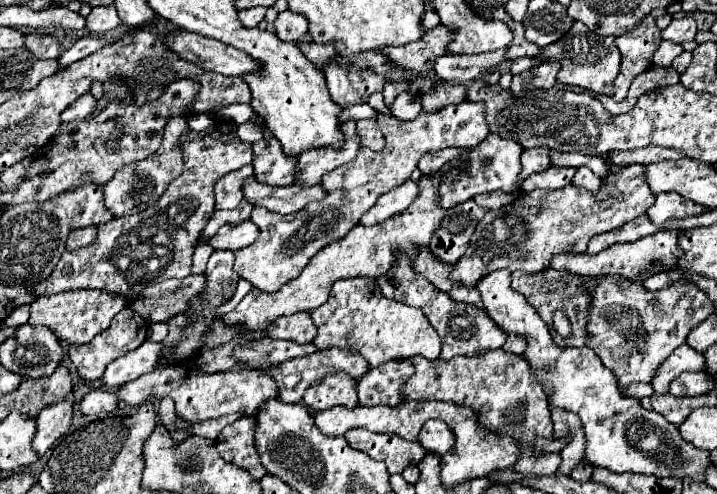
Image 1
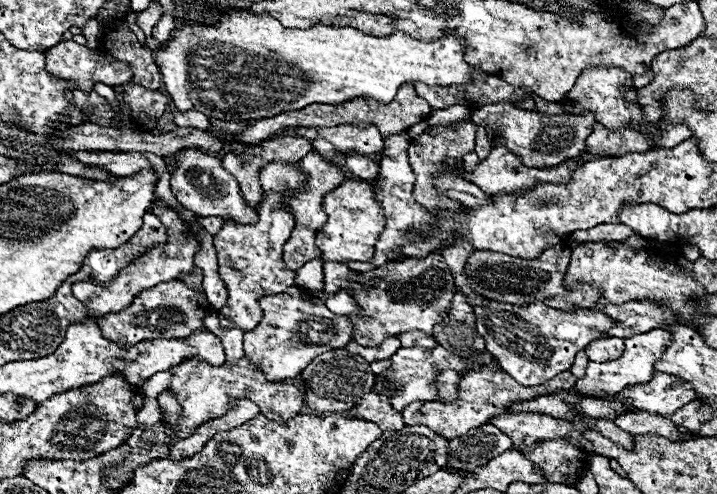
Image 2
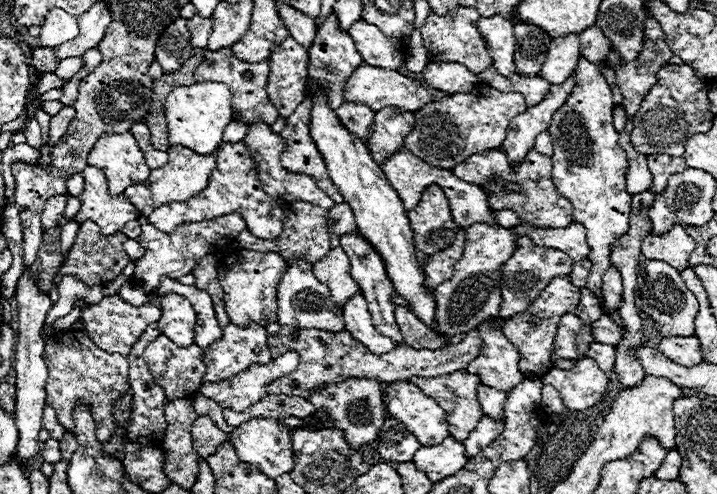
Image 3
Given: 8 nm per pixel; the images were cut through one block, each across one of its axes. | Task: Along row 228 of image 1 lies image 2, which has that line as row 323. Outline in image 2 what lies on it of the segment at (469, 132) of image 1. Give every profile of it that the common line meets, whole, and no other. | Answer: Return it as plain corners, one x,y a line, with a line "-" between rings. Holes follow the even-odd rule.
290,286
286,292
260,298
264,310
262,322
244,334
244,356
258,364
266,380
286,380
296,378
314,356
320,352
330,352
332,348
344,348
352,336
352,324
346,316
332,314
320,298
300,292
300,288

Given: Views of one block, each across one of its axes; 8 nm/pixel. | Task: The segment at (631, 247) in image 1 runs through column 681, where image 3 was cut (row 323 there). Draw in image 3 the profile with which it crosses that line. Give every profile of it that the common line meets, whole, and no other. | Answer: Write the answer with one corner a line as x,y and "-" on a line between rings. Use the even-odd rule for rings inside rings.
250,322
246,328
240,328
236,324
228,324
224,328
224,332
222,332
222,338
216,344
210,344
208,348
204,348
204,352
206,352
206,376
204,376
204,382
218,382
218,380
230,378
230,376
250,368
250,364
254,364
254,362
258,362
258,364
270,362
272,355
266,338
268,338
266,328
256,324
256,322

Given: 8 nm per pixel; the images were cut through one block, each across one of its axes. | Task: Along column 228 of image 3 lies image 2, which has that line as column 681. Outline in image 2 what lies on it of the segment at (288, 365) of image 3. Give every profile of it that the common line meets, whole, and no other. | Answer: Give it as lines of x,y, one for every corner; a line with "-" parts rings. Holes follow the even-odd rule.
654,372
654,378
650,382
630,386
616,396
628,398
628,404
636,410
662,416
670,416
676,410
684,408
690,400
698,398
692,384
686,384
686,380
664,372

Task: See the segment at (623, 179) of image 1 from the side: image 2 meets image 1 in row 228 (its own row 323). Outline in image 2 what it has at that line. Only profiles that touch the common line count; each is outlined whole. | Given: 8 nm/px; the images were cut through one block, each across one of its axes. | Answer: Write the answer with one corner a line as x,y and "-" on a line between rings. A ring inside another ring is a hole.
486,300
482,306
472,306
476,330
484,338
486,348
498,358
502,370
522,386
540,386
560,372
570,370
574,356
596,338
604,338
614,322
602,312
562,312
548,308
542,302
526,306

